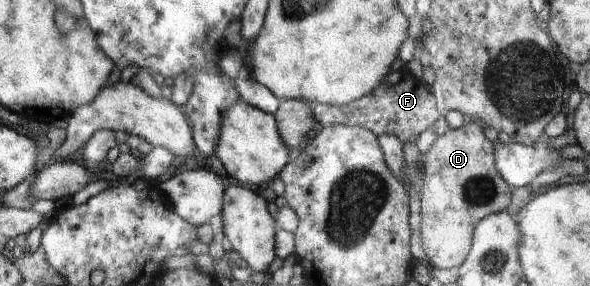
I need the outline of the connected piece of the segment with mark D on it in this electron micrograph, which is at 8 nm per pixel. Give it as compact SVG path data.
M465 120L464 124L456 129L449 129L445 134L437 135L436 140L432 143L432 146L429 148L428 152L424 155L422 159L422 168L423 168L423 180L422 186L420 187L420 200L421 200L421 245L424 251L424 254L429 258L430 263L439 269L450 269L459 267L468 252L470 252L470 247L472 244L472 237L474 234L474 229L476 224L488 216L488 214L494 214L494 212L500 212L500 210L506 210L508 204L510 204L510 188L508 184L503 179L503 175L496 170L494 166L494 144L484 136L482 132L482 126L478 126L477 121Z

